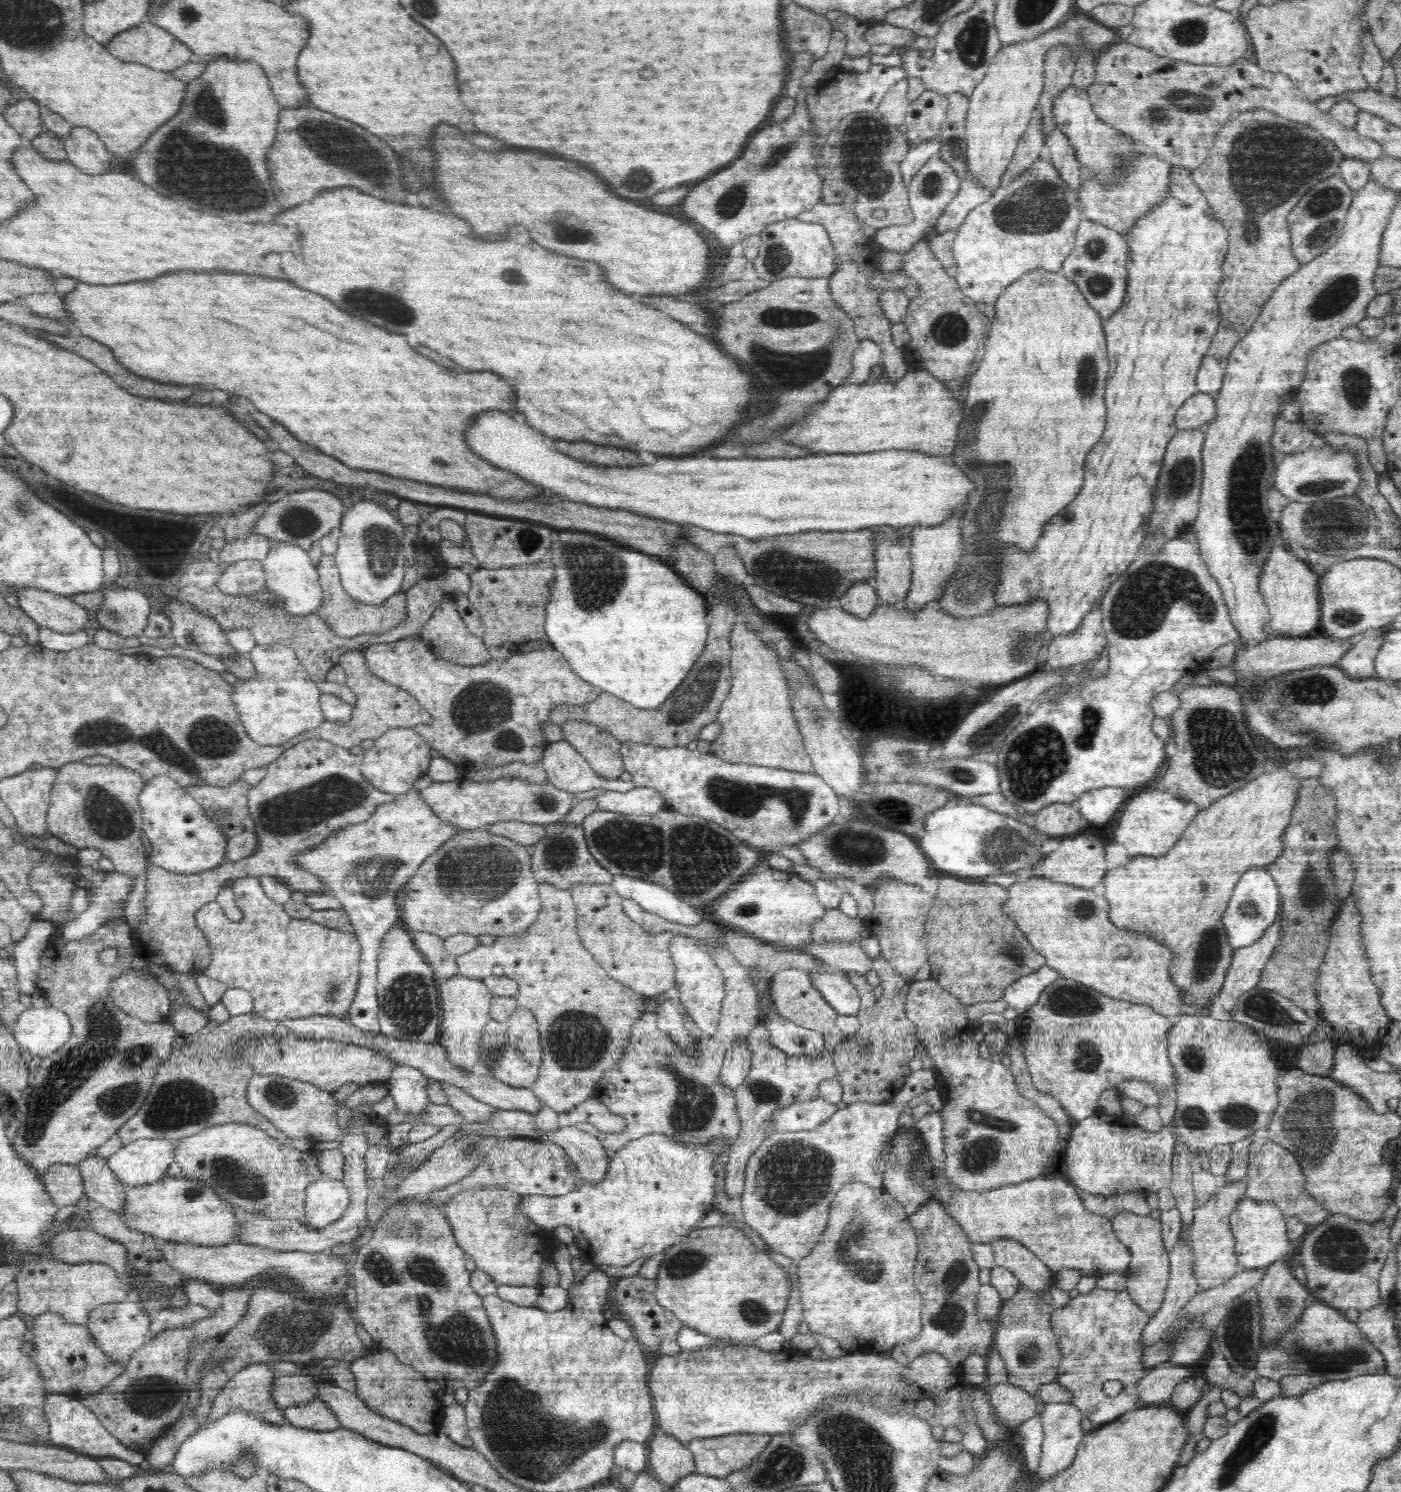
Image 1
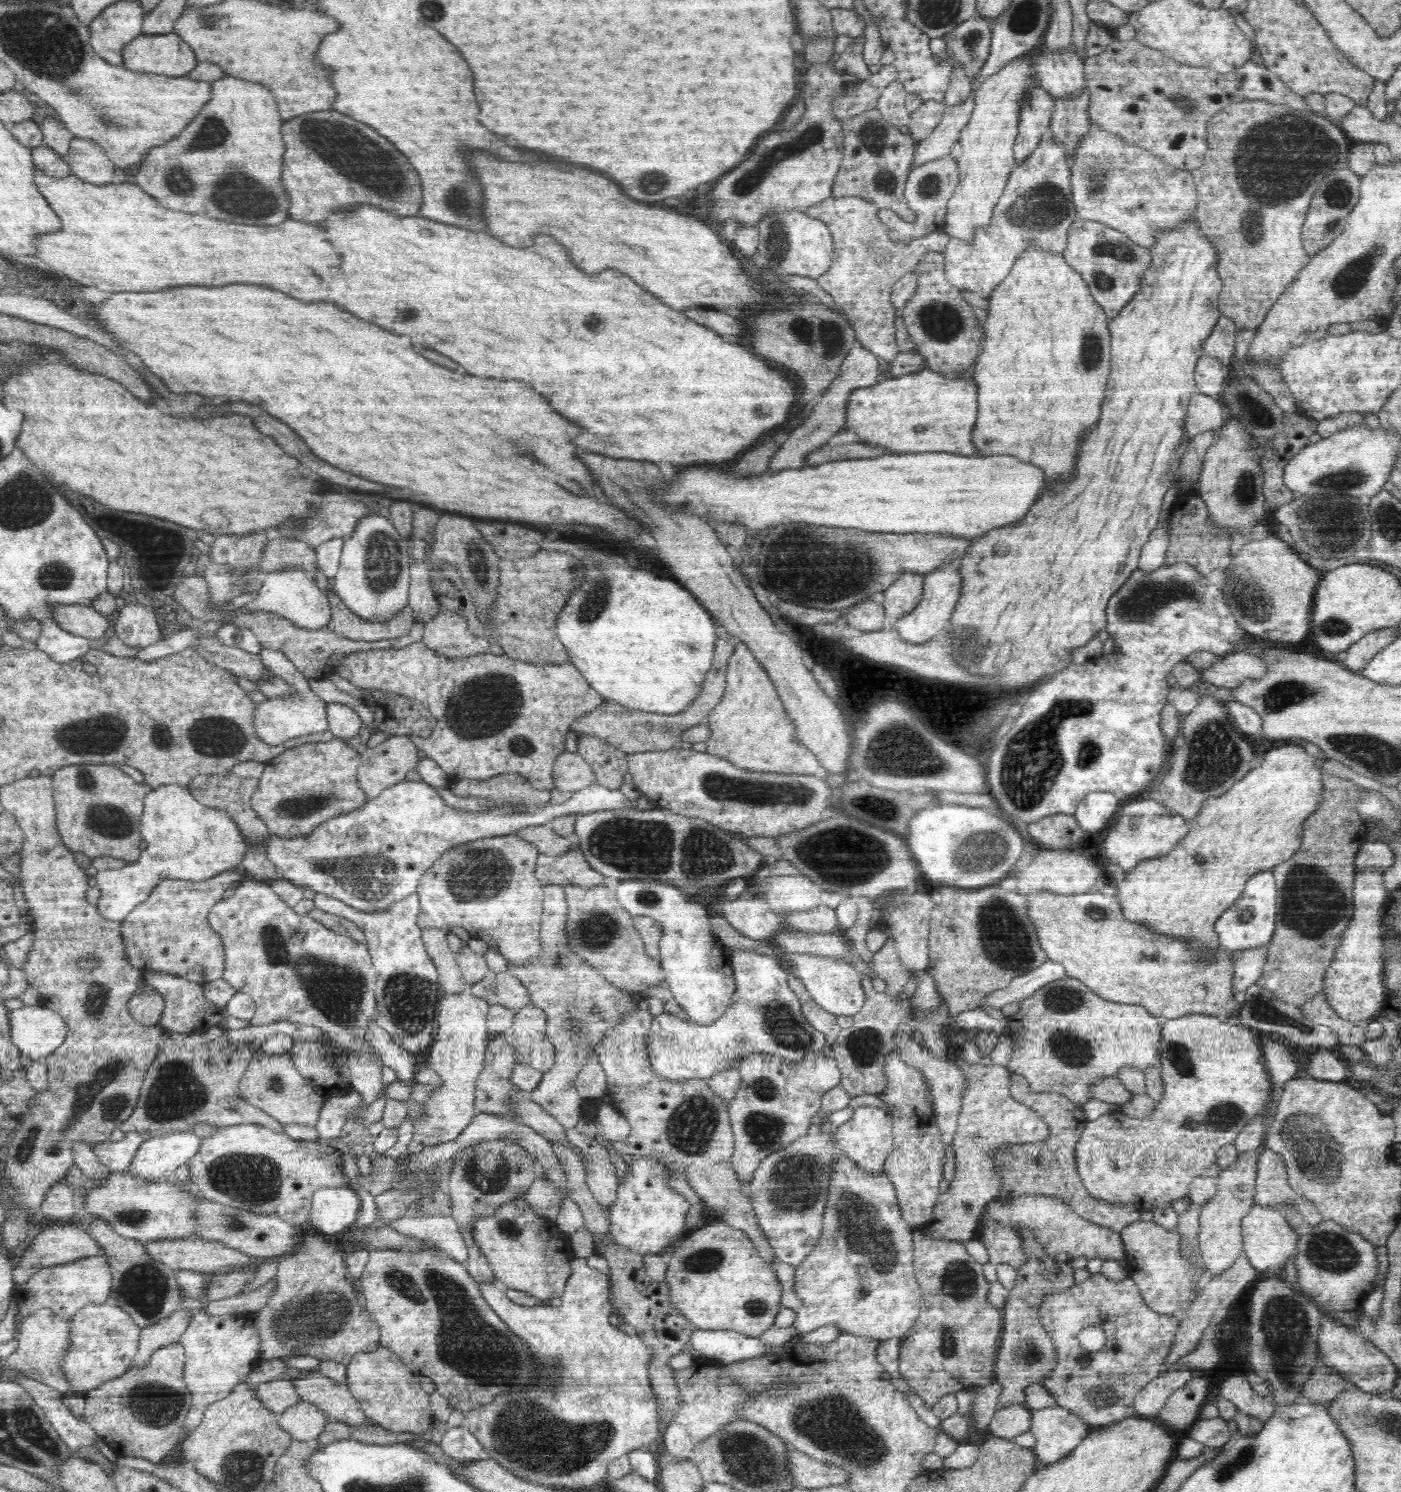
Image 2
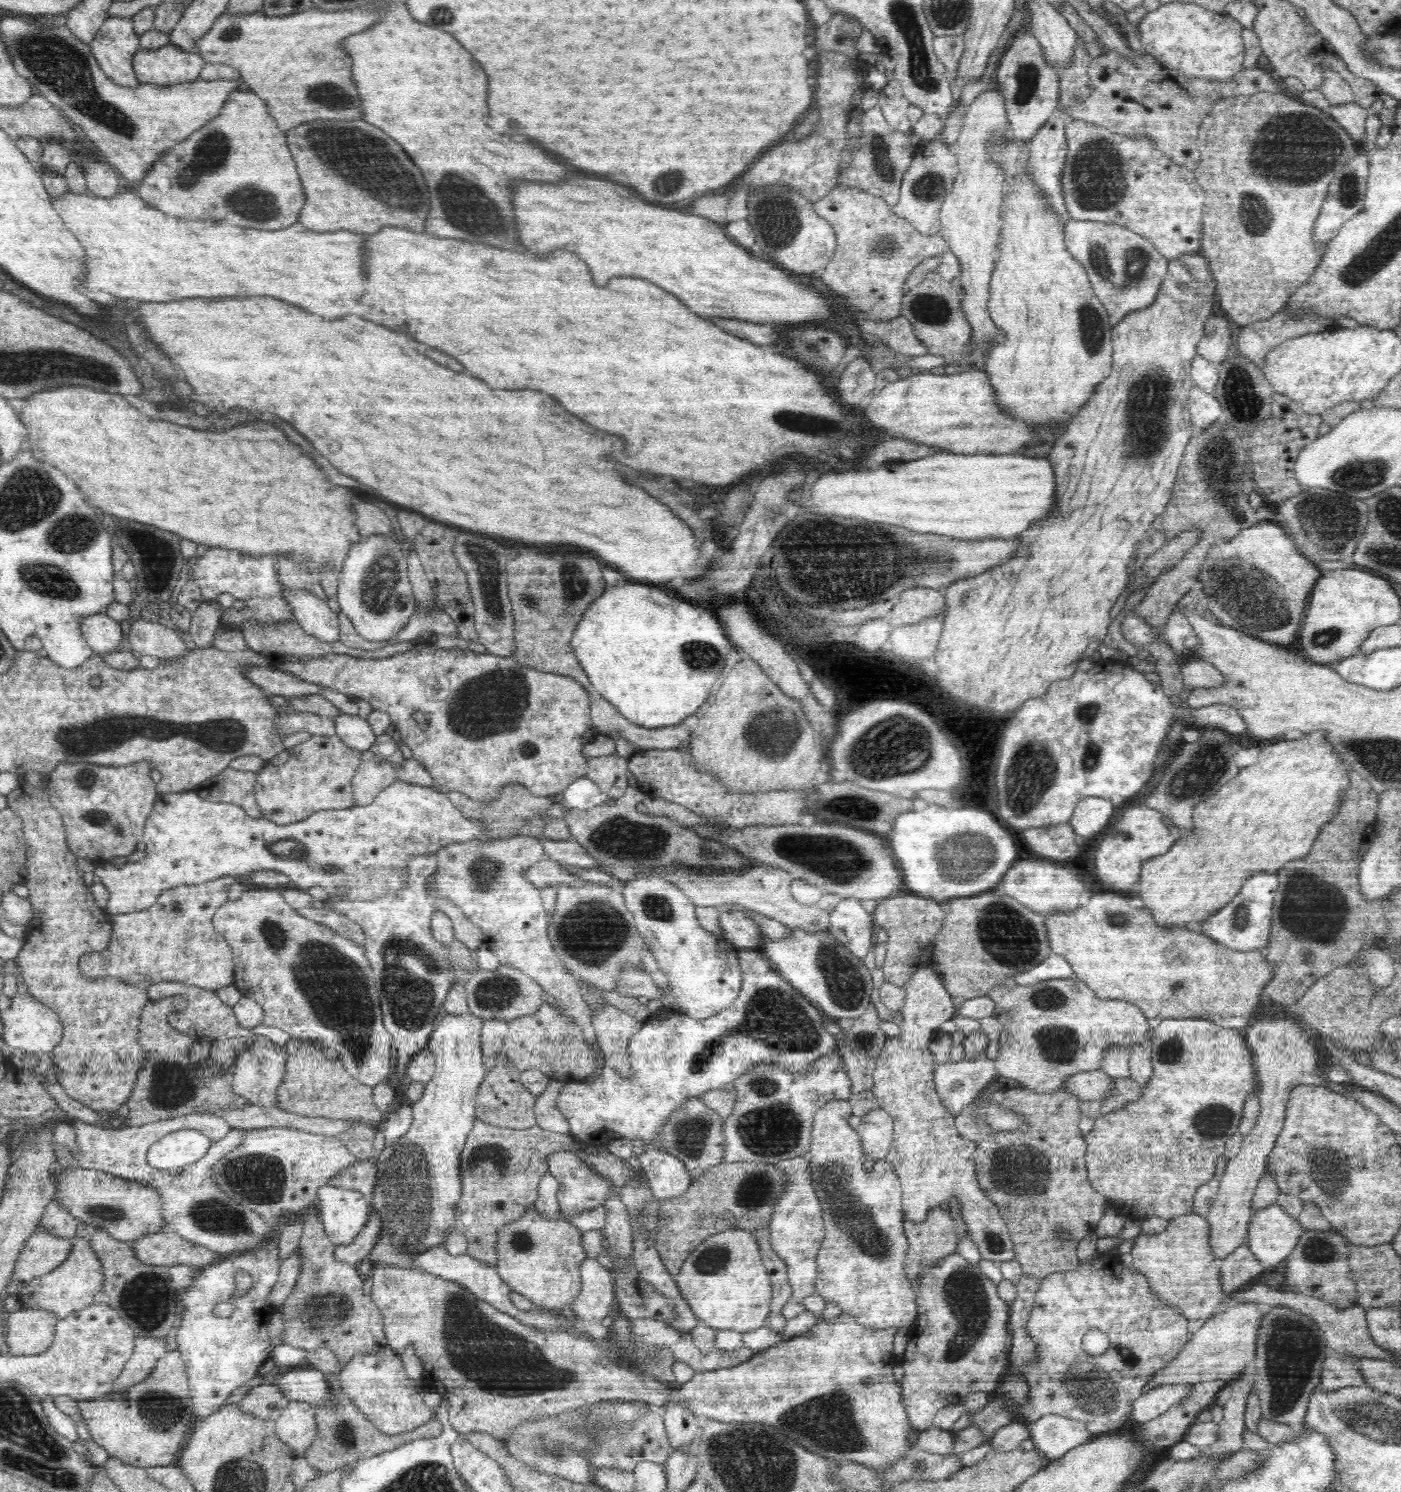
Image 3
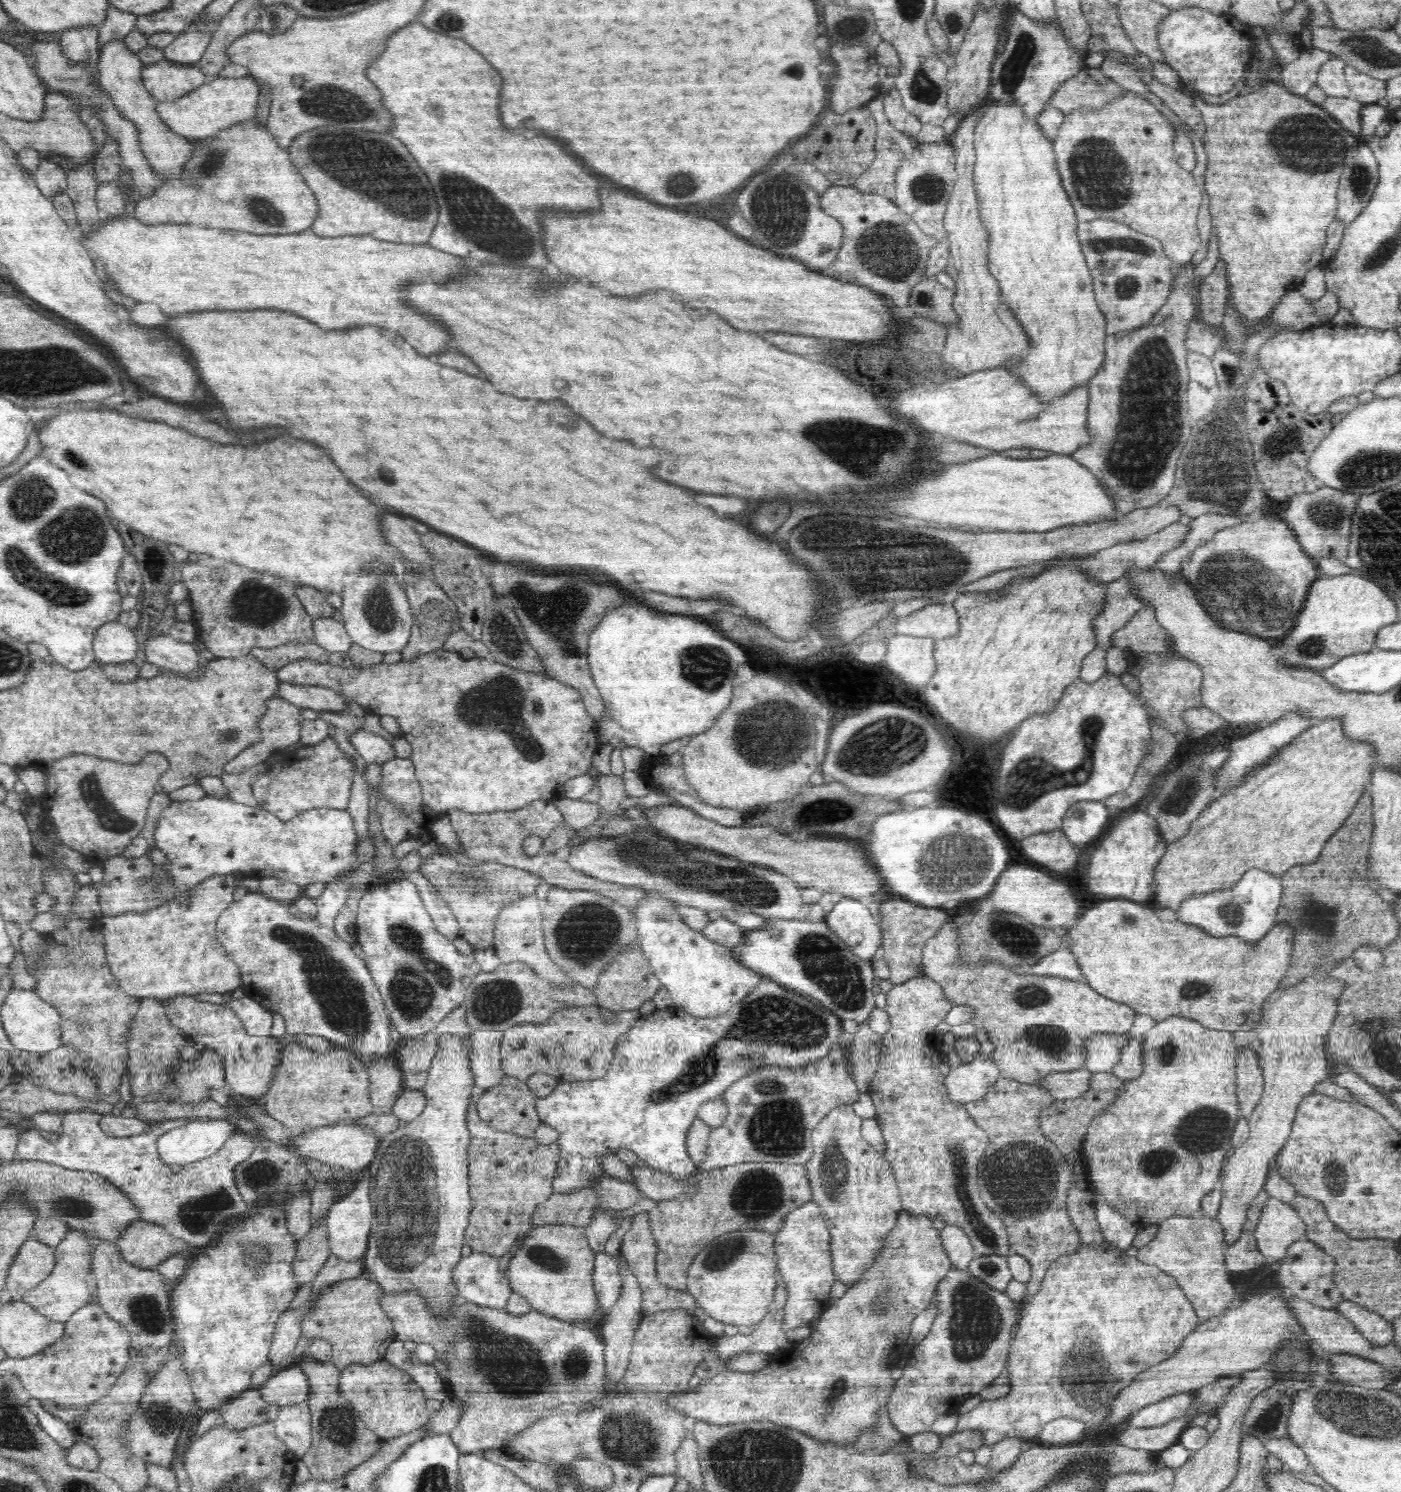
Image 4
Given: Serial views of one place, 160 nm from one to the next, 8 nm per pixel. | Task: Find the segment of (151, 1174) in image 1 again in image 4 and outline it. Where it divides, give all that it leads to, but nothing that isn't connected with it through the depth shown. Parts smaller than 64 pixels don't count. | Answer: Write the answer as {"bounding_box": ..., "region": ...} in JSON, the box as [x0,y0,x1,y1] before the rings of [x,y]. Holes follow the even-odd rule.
{"bounding_box":[156,1120,236,1165],"region":[[[195,1120],[160,1135],[156,1142],[160,1160],[187,1165],[212,1156],[236,1131],[229,1120]]]}

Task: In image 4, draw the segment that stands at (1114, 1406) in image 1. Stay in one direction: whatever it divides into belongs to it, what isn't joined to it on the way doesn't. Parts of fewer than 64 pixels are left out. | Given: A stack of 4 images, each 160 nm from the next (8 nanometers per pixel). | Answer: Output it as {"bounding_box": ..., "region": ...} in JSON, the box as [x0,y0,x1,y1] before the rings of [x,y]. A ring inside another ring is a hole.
{"bounding_box":[956,1240,1199,1446],"region":[[[1106,1240],[1096,1245],[1081,1245],[1080,1250],[1076,1254],[1066,1254],[1056,1258],[1048,1267],[1036,1297],[1032,1301],[1027,1302],[1024,1308],[1020,1308],[1020,1318],[1011,1340],[1006,1364],[1012,1389],[1004,1398],[982,1402],[968,1413],[959,1414],[956,1431],[964,1432],[965,1430],[976,1429],[984,1435],[984,1445],[992,1446],[999,1440],[1010,1437],[1030,1442],[1030,1440],[1034,1440],[1039,1435],[1044,1425],[1048,1425],[1056,1418],[1061,1417],[1074,1418],[1088,1424],[1089,1427],[1096,1428],[1109,1418],[1110,1406],[1112,1406],[1116,1395],[1122,1392],[1124,1387],[1128,1386],[1140,1373],[1172,1357],[1182,1347],[1183,1341],[1188,1334],[1198,1325],[1199,1319],[1191,1302],[1184,1295],[1184,1291],[1178,1287],[1178,1283],[1174,1281],[1174,1278],[1160,1270],[1158,1266],[1140,1262],[1140,1259],[1128,1256],[1125,1249],[1118,1248]]]}

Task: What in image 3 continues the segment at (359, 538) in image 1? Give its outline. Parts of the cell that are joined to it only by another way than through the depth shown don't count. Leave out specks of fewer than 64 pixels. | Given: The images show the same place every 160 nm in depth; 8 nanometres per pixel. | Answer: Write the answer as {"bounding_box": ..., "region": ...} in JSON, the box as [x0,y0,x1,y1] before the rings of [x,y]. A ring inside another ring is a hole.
{"bounding_box":[337,534,418,641],"region":[[[375,534],[352,546],[339,570],[337,602],[361,637],[368,641],[394,638],[418,608],[409,581],[408,565],[400,544],[388,535]]]}

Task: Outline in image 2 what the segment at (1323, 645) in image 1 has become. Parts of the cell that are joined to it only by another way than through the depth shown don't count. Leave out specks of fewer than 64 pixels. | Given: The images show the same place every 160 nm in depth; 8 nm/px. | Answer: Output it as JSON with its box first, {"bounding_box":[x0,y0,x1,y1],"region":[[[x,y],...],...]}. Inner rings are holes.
{"bounding_box":[1200,649,1268,689],"region":[[[1242,649],[1221,657],[1221,660],[1208,668],[1200,669],[1200,680],[1204,685],[1215,689],[1224,687],[1235,689],[1248,678],[1262,678],[1268,670],[1266,659]]]}

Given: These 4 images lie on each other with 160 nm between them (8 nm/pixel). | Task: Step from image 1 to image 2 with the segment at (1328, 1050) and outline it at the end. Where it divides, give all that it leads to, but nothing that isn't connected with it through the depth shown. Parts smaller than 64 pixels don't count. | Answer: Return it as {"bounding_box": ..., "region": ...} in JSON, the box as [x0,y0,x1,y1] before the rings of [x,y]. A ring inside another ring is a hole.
{"bounding_box":[1304,1047,1350,1083],"region":[[[1324,1047],[1318,1048],[1310,1056],[1304,1075],[1309,1079],[1338,1083],[1346,1082],[1350,1078],[1349,1069],[1340,1053]]]}

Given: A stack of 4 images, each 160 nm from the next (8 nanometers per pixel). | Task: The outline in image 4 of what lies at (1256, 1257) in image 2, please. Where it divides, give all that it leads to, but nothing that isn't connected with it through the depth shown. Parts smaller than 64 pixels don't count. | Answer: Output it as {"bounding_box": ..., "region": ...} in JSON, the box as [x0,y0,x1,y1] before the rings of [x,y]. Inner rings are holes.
{"bounding_box":[1256,1197,1307,1262],"region":[[[1269,1197],[1256,1225],[1258,1250],[1270,1262],[1282,1260],[1294,1241],[1306,1237],[1307,1226],[1291,1203]]]}

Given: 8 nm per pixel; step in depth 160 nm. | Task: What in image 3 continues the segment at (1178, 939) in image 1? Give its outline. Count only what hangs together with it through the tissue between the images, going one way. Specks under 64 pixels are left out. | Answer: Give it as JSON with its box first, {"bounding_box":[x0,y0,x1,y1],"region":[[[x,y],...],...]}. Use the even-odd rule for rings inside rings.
{"bounding_box":[1132,730,1350,932],"region":[[[1316,730],[1316,732],[1304,735],[1305,737],[1303,739],[1274,742],[1272,746],[1264,748],[1262,754],[1260,754],[1260,758],[1258,758],[1258,762],[1254,766],[1245,767],[1244,770],[1241,769],[1240,774],[1237,774],[1232,782],[1228,782],[1226,786],[1222,786],[1218,790],[1218,794],[1214,794],[1212,798],[1208,798],[1208,800],[1197,804],[1193,809],[1193,829],[1190,832],[1186,832],[1172,845],[1170,850],[1168,850],[1168,854],[1162,854],[1159,857],[1154,857],[1144,862],[1139,881],[1132,890],[1136,890],[1138,892],[1138,898],[1142,898],[1142,900],[1138,900],[1136,903],[1143,908],[1147,908],[1152,913],[1154,922],[1158,926],[1188,927],[1197,932],[1202,932],[1200,922],[1206,920],[1208,916],[1212,916],[1216,910],[1224,908],[1224,905],[1227,905],[1228,902],[1232,902],[1232,898],[1240,892],[1242,885],[1252,874],[1256,874],[1256,872],[1276,873],[1284,864],[1290,863],[1290,860],[1300,860],[1300,858],[1310,852],[1311,846],[1314,844],[1318,834],[1320,834],[1320,830],[1322,830],[1322,826],[1326,826],[1328,821],[1336,818],[1336,814],[1340,810],[1340,803],[1344,802],[1343,794],[1350,786],[1348,776],[1346,776],[1346,772],[1350,771],[1350,768],[1336,756],[1335,750],[1332,752],[1333,748],[1325,740],[1327,736],[1325,736],[1323,730]]]}

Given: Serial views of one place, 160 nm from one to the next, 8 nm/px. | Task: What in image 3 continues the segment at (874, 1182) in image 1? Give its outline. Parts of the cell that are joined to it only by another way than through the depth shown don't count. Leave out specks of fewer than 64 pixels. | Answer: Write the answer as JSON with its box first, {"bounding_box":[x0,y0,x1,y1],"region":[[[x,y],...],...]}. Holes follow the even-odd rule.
{"bounding_box":[768,1108,893,1319],"region":[[[880,1108],[871,1110],[855,1129],[862,1141],[865,1166],[869,1168],[876,1160],[886,1160],[893,1140],[892,1117]],[[809,1154],[781,1160],[773,1165],[783,1172],[787,1183],[781,1197],[775,1202],[775,1209],[771,1214],[768,1227],[771,1234],[771,1247],[786,1265],[789,1283],[793,1291],[793,1296],[784,1306],[782,1315],[784,1315],[784,1319],[792,1319],[806,1312],[801,1300],[816,1295],[816,1257],[825,1239],[825,1226],[820,1199],[812,1185]]]}

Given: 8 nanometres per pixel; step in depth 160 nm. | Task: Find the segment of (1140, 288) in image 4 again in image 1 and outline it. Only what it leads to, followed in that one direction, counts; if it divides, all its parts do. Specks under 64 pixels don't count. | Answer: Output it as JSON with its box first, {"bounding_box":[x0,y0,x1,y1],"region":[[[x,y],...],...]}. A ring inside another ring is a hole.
{"bounding_box":[1059,218,1128,320],"region":[[[1082,218],[1076,230],[1075,246],[1059,270],[1068,280],[1080,288],[1089,305],[1103,320],[1123,305],[1127,286],[1128,246],[1120,233],[1093,220]]]}

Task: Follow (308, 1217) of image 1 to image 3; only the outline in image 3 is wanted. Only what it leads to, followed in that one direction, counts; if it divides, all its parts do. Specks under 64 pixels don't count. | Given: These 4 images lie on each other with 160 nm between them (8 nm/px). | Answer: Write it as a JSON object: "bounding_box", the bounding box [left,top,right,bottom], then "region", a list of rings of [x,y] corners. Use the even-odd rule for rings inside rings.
{"bounding_box":[317,1185,373,1244],"region":[[[332,1185],[320,1186],[317,1195],[319,1217],[332,1244],[350,1244],[373,1212],[371,1201],[359,1190]]]}

